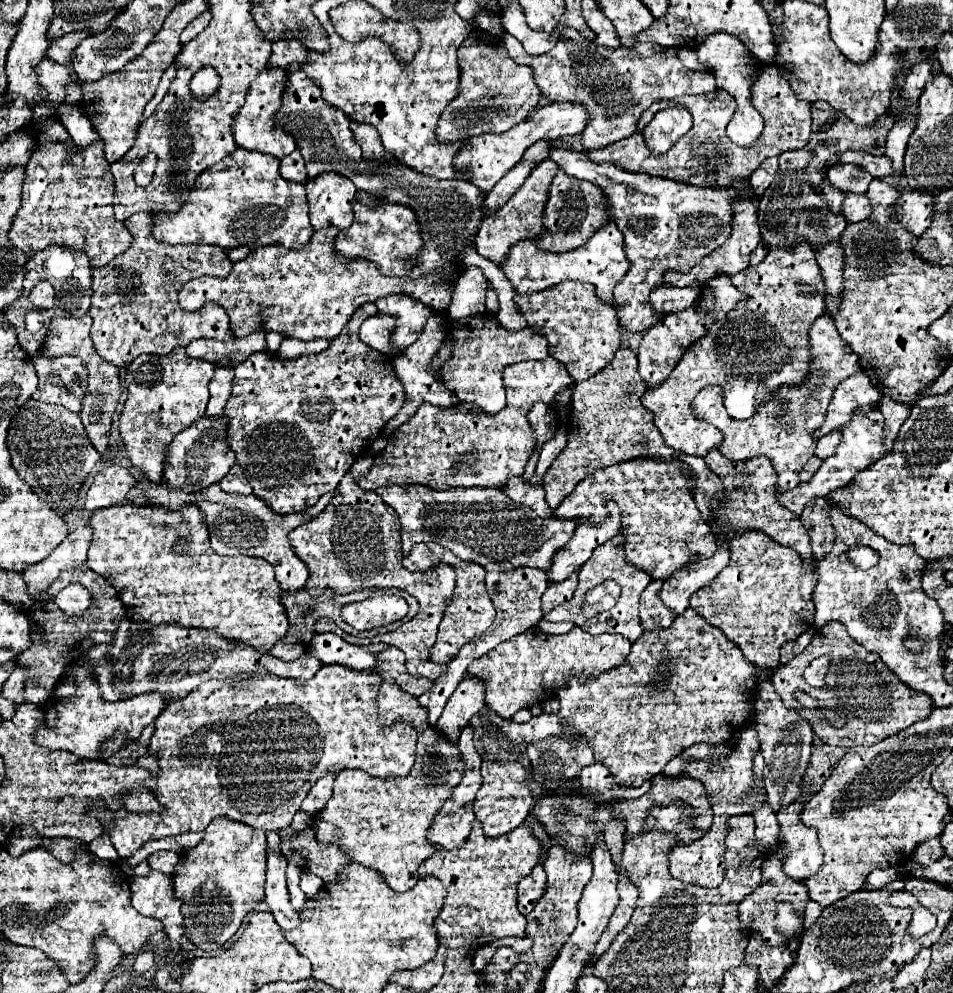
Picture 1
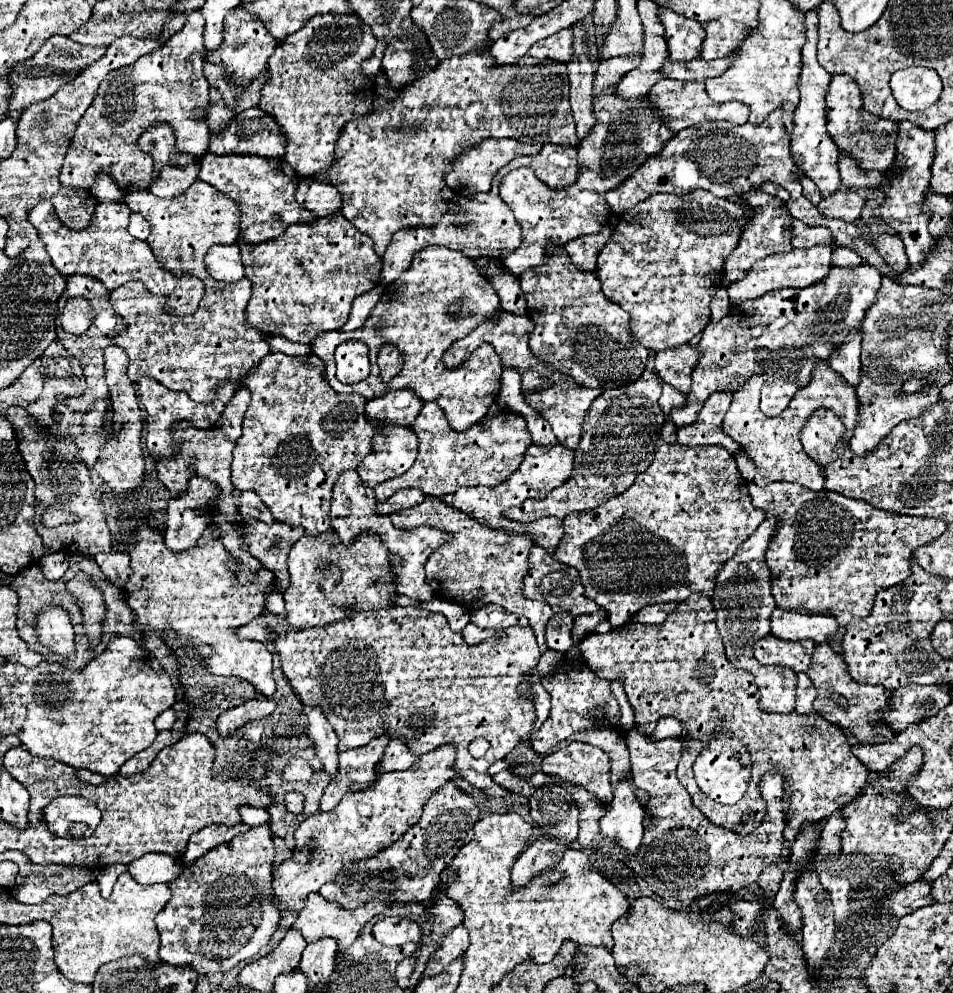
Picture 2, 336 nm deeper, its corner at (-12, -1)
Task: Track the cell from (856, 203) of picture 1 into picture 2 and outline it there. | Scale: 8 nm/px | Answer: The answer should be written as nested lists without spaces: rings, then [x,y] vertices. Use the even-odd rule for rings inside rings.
[[[882,234],[876,240],[876,250],[882,256],[882,260],[890,266],[892,274],[902,274],[904,270],[908,270],[908,258],[904,252],[904,244],[900,242],[900,238],[896,234]]]

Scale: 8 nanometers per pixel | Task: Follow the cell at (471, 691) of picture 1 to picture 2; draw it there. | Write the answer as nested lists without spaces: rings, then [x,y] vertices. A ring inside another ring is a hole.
[[[440,746],[424,754],[418,764],[404,772],[382,774],[368,790],[344,794],[334,810],[308,816],[296,830],[292,858],[282,860],[272,872],[272,892],[280,910],[298,914],[308,894],[318,892],[324,882],[334,882],[344,888],[350,876],[348,870],[354,862],[368,860],[402,838],[420,820],[422,806],[428,798],[456,776],[452,768],[454,756],[454,746]]]

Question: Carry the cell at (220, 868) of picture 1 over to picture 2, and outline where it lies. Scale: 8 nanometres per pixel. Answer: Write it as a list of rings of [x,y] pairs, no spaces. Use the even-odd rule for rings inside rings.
[[[256,826],[250,828],[246,834],[236,836],[232,842],[220,844],[216,848],[212,848],[210,852],[206,852],[202,858],[194,860],[190,864],[185,864],[180,874],[180,878],[176,878],[176,882],[170,882],[170,890],[172,890],[172,900],[166,904],[166,908],[160,912],[160,924],[158,924],[158,916],[156,916],[156,926],[160,926],[160,958],[172,966],[194,966],[194,970],[198,970],[198,974],[206,974],[206,972],[220,972],[220,970],[230,970],[234,968],[238,962],[250,960],[252,956],[258,954],[258,950],[262,948],[262,942],[270,942],[272,934],[276,932],[278,920],[280,920],[280,910],[274,902],[272,896],[272,866],[274,866],[274,842],[272,842],[272,832],[268,826]]]

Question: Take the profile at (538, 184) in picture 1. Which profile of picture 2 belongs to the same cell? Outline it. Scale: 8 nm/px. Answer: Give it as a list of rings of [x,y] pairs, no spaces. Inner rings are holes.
[[[622,56],[600,60],[598,72],[594,78],[594,114],[596,124],[588,136],[578,146],[578,180],[576,184],[564,190],[550,190],[544,182],[536,178],[532,168],[516,168],[508,172],[500,182],[500,198],[512,208],[520,228],[522,228],[522,246],[514,252],[504,254],[502,262],[512,274],[520,274],[530,266],[540,266],[546,256],[546,244],[566,244],[574,238],[594,234],[612,218],[608,212],[608,202],[604,194],[620,182],[628,180],[634,170],[644,164],[652,154],[660,154],[664,142],[674,138],[668,126],[660,124],[660,114],[648,104],[648,96],[636,100],[624,100],[616,94],[616,84],[640,64],[640,56]],[[522,170],[522,172],[520,172]]]

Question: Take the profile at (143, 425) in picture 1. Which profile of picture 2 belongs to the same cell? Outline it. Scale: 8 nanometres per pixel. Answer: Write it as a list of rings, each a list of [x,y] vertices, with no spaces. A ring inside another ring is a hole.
[[[144,376],[144,378],[138,380],[138,392],[140,392],[140,400],[144,404],[144,410],[148,414],[148,418],[146,418],[146,430],[148,430],[148,434],[146,434],[146,446],[148,446],[150,454],[154,456],[154,460],[168,460],[168,458],[174,458],[174,454],[176,454],[176,444],[172,442],[172,432],[170,432],[172,424],[176,424],[180,420],[188,420],[194,426],[204,426],[204,430],[212,428],[216,424],[216,420],[220,418],[226,402],[236,392],[236,388],[234,388],[232,382],[226,382],[220,388],[220,392],[218,392],[216,402],[212,402],[212,404],[196,404],[194,400],[190,400],[188,394],[184,394],[184,392],[172,392],[166,386],[158,384],[156,380]]]

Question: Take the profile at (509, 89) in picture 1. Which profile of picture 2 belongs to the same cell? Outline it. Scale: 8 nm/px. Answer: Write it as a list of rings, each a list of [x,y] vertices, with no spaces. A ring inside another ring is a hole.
[[[486,48],[484,52],[468,52],[464,56],[454,56],[450,60],[444,60],[438,64],[438,68],[432,74],[424,74],[424,78],[418,78],[416,82],[412,82],[410,86],[406,86],[400,96],[392,102],[386,102],[380,96],[374,96],[374,112],[366,114],[362,118],[356,118],[354,122],[350,122],[344,132],[338,138],[336,144],[336,162],[332,164],[332,168],[326,174],[318,174],[314,176],[314,180],[320,182],[328,182],[332,186],[338,188],[338,192],[342,194],[344,200],[344,216],[364,234],[368,234],[374,240],[374,250],[376,254],[384,254],[386,246],[390,244],[392,236],[408,226],[430,226],[436,224],[440,220],[440,216],[448,210],[448,202],[440,200],[440,190],[446,186],[444,184],[444,174],[452,168],[450,162],[454,160],[454,156],[462,154],[464,150],[472,148],[474,144],[478,144],[482,138],[512,138],[518,142],[528,142],[528,144],[560,144],[560,146],[576,146],[580,140],[576,138],[576,128],[570,112],[570,102],[568,102],[568,74],[566,74],[566,64],[536,64],[536,66],[526,66],[524,62],[516,64],[516,66],[496,66],[494,58],[490,56],[490,50]]]

